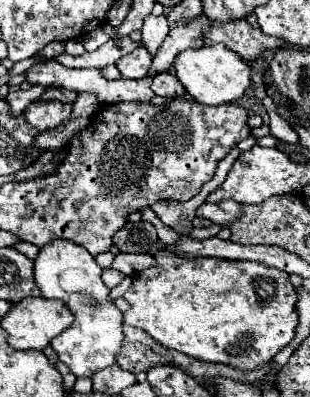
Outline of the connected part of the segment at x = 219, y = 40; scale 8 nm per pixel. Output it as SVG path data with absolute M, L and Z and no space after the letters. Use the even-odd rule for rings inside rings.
M236 18L230 22L218 22L210 20L210 30L202 34L204 46L212 44L224 44L236 54L240 54L246 62L252 62L264 52L280 48L284 42L278 38L270 38L268 34L262 34L262 30L250 26L244 18Z

